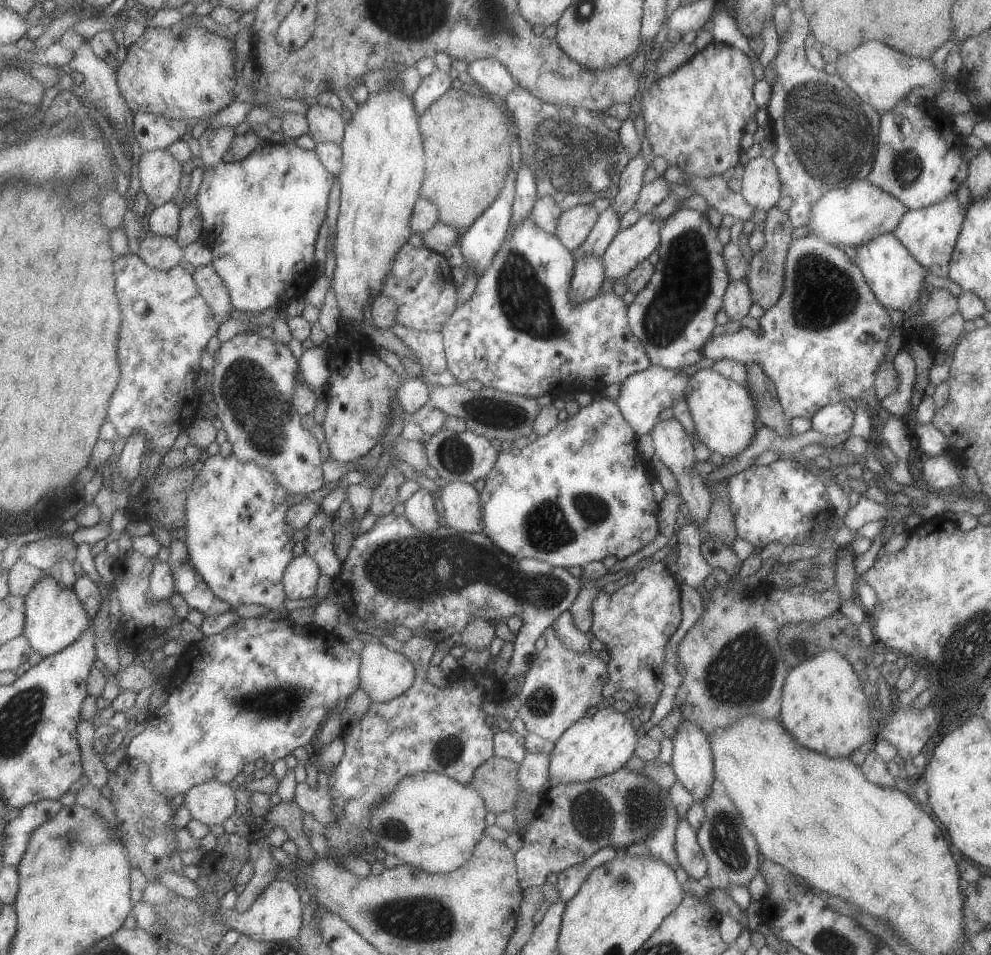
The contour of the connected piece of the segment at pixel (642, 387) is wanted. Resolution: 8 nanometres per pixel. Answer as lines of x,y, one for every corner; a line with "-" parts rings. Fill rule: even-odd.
649,365
644,371
636,372
620,384
619,394
614,399
623,418
629,423
637,436
650,433
658,414
675,403
685,401
685,389
689,377
680,370
666,369
659,365

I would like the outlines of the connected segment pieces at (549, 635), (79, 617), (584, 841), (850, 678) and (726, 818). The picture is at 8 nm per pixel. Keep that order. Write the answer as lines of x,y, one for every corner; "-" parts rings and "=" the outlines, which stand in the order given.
551,625
542,632
542,637
545,646
532,658
516,694
514,706
516,716
522,720
528,733
553,743
566,728
583,718
589,708
606,703
602,688
606,681
607,667
597,652
576,653
563,646
=
47,571
24,596
24,635
31,648
44,657
73,644
88,628
89,616
78,601
73,586
64,587
=
626,766
611,774
580,783
552,783
543,791
538,807
532,812
532,819
526,831
521,834
522,846
514,853
516,875
521,889
541,886
549,872
559,874
570,866
581,864
594,852
605,847
627,848
633,843
646,839
660,826
664,814
660,786
649,780
643,773
=
834,650
821,651
792,667
785,677
781,696
779,721
785,730
806,749
829,758
851,757
855,756
854,751
862,745
870,741
875,742
878,738
874,735
877,725
871,719
872,703
864,693
862,682
851,664
=
715,784
714,787
701,803
704,820
696,830
696,841
700,844
707,863
706,874
710,879
710,888
721,888
726,892
727,886
732,884
747,887
753,876
758,873
762,857
753,836
741,822
736,807
721,791
719,785

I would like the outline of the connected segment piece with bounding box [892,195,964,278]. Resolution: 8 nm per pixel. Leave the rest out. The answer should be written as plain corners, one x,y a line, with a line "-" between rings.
948,195
934,205
914,211
906,210
893,230
893,236
925,270
939,278
947,278
950,254
964,221
961,209
955,195

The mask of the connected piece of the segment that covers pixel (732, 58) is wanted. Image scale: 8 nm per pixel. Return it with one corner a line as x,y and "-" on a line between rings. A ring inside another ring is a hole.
715,40
703,50
695,52
673,72
656,77
655,82
643,90
640,98
641,118
652,154
661,156
667,164
678,166
686,175
693,177
721,175
731,165
734,167
742,151
739,140
745,132
745,122
753,118
758,109
752,93
755,81
749,57

